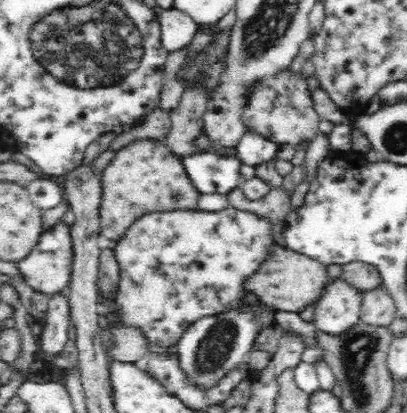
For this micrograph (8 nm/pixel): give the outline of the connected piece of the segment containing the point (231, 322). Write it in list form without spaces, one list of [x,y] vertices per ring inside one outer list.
[[[258,304],[243,311],[219,313],[213,317],[202,317],[195,321],[183,333],[177,347],[179,368],[183,371],[187,382],[201,391],[216,387],[229,373],[239,368],[247,360],[247,355],[253,353],[257,335],[270,327],[274,322],[274,311],[269,307]]]

